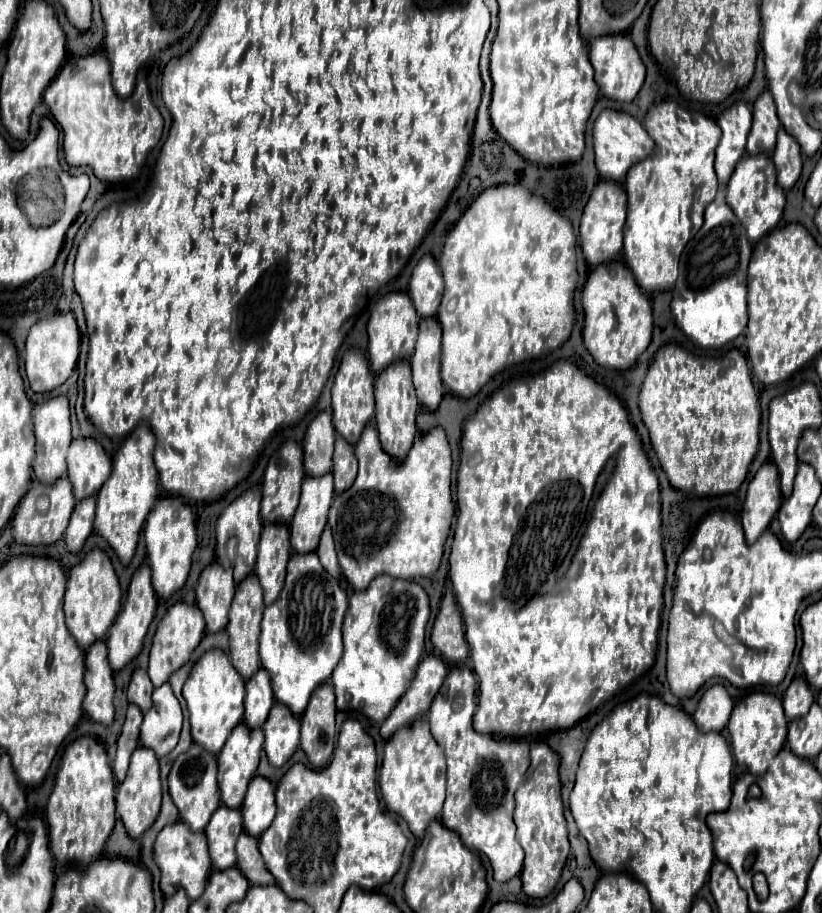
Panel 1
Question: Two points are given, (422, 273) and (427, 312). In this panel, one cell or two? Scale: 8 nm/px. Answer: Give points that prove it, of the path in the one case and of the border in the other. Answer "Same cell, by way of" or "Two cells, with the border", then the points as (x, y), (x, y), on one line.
Same cell, by way of (423, 293)

